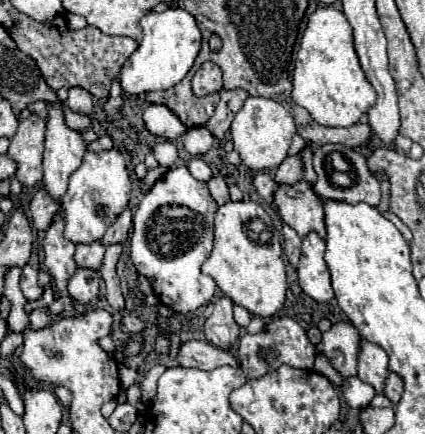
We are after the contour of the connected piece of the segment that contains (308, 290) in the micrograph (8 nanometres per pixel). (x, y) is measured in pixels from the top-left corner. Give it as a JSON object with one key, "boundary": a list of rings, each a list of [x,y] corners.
{"boundary":[[[309,232],[303,240],[303,254],[299,262],[299,284],[305,294],[315,298],[317,302],[329,302],[333,298],[331,274],[323,260],[325,240],[317,236],[317,232]]]}

